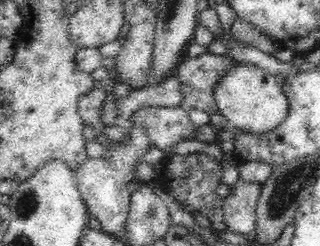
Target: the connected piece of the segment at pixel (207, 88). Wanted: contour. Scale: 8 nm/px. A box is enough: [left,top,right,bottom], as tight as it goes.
[176,52,236,114]

